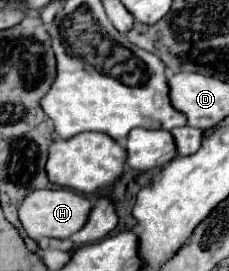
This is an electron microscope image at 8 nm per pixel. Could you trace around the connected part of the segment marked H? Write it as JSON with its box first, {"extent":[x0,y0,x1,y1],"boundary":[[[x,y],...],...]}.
{"extent":[19,188,93,240],"boundary":[[[57,188],[57,190],[35,190],[29,194],[21,208],[19,208],[19,220],[23,222],[23,228],[29,238],[39,240],[39,238],[69,238],[77,230],[81,230],[87,222],[89,210],[93,208],[91,200],[85,198],[83,194],[77,194],[67,188]]]}

